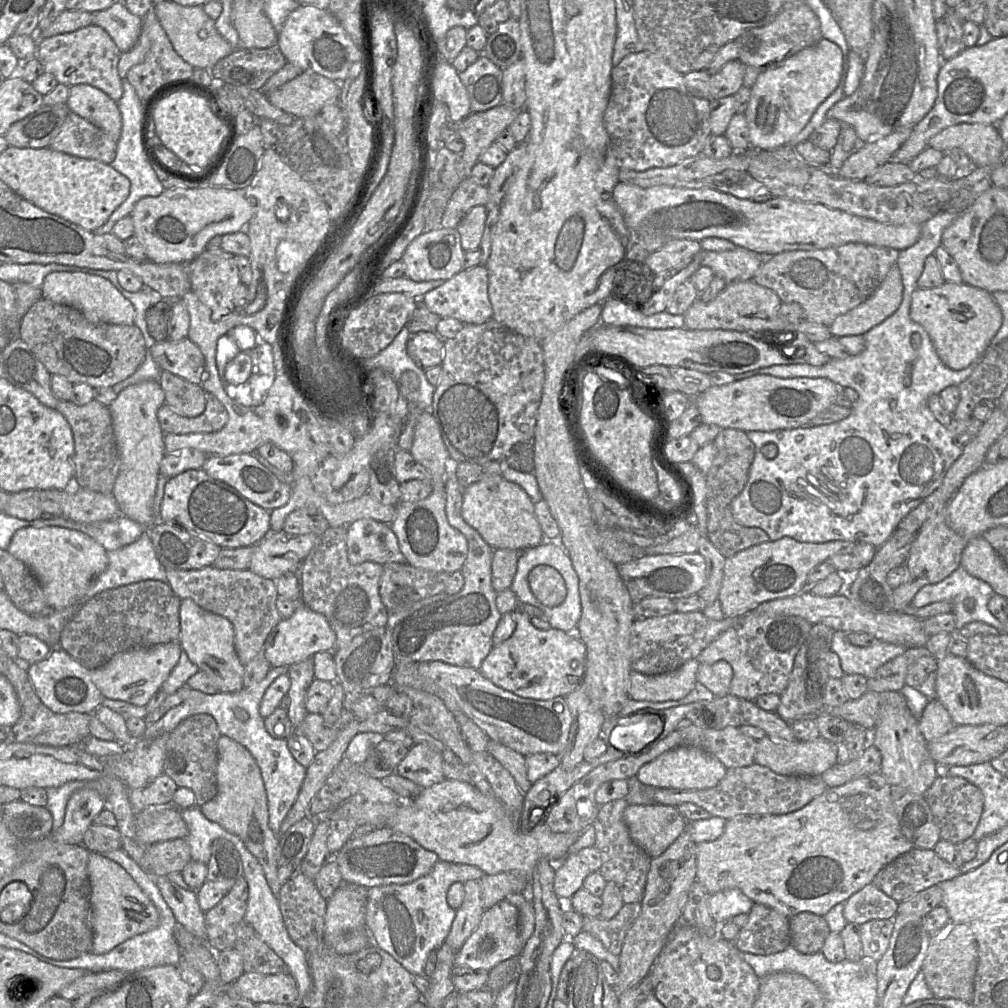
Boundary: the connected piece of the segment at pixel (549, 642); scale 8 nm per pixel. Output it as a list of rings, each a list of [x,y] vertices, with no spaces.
[[[516,610],[512,613],[516,628],[510,638],[493,647],[482,662],[479,669],[481,675],[494,685],[510,691],[520,697],[536,700],[550,700],[555,697],[566,697],[577,689],[584,678],[586,664],[586,646],[580,638],[572,636],[572,632],[564,632],[550,628],[539,630],[531,623],[531,618],[524,612]]]

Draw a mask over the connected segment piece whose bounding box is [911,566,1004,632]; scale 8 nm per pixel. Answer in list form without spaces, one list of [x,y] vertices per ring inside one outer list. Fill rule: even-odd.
[[[960,566],[941,582],[923,586],[914,596],[911,606],[913,608],[919,608],[934,602],[947,601],[950,602],[953,607],[951,613],[956,617],[956,631],[970,622],[980,621],[1003,632],[1004,625],[988,609],[988,602],[994,594],[994,590],[988,583],[970,575],[962,566]],[[966,598],[974,599],[975,606],[972,610],[965,607],[964,601]]]

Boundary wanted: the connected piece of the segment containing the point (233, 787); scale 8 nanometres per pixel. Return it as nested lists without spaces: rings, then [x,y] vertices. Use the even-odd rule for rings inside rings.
[[[223,735],[218,740],[217,785],[216,796],[203,806],[199,806],[201,812],[206,818],[243,840],[248,850],[262,865],[273,894],[278,896],[281,886],[276,859],[279,836],[269,827],[267,794],[261,770],[246,747]]]

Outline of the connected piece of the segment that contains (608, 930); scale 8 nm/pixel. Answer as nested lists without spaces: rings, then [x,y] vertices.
[[[624,904],[622,909],[611,919],[583,916],[583,931],[599,939],[604,947],[614,955],[619,955],[628,930],[641,912],[641,904]]]

